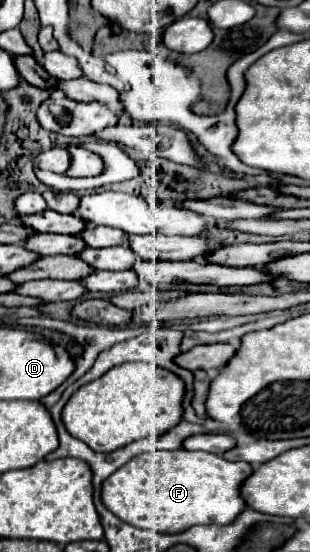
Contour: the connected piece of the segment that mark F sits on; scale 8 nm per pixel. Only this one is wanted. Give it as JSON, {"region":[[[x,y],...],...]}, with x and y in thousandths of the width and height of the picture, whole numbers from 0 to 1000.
{"region":[[[590,812],[558,819],[487,815],[435,826],[423,837],[371,851],[371,859],[358,859],[345,870],[332,870],[326,909],[397,946],[532,967],[584,964],[629,949],[745,949],[765,938],[765,931],[790,920],[790,909],[771,895],[771,880],[810,855],[816,848],[797,844],[797,837],[739,837],[674,819],[610,819]]]}

